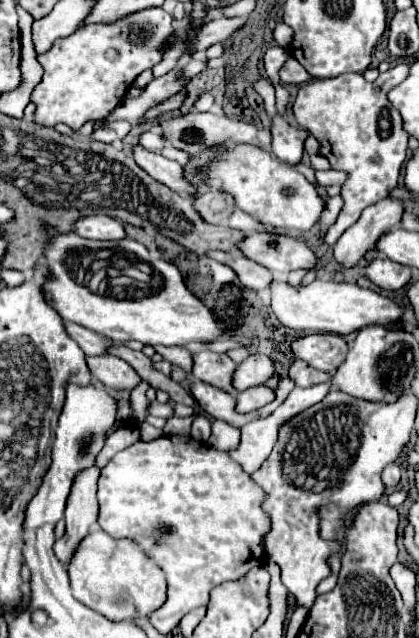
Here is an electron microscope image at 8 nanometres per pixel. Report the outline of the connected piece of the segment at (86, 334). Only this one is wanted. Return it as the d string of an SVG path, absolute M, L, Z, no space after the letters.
M65 322L65 332L79 344L79 348L85 352L85 356L105 354L105 348L109 344L113 344L109 338L103 338L103 336L95 334L93 330L81 328L79 324L73 324L73 322Z

